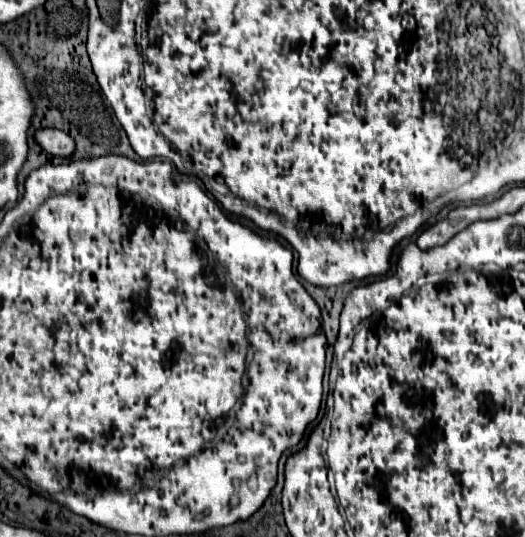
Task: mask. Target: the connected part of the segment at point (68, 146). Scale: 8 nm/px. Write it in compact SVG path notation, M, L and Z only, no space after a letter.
M42 128L34 134L34 140L54 156L70 156L74 152L74 140L62 130Z

